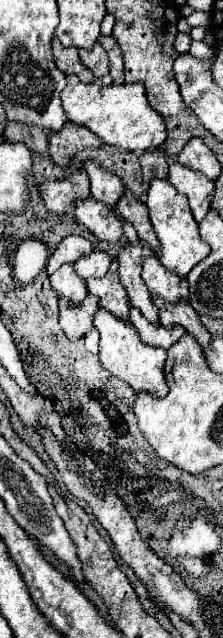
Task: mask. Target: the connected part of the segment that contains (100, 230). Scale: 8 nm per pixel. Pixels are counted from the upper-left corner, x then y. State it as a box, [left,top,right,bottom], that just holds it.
[74,197,124,243]

